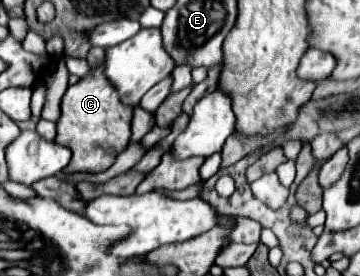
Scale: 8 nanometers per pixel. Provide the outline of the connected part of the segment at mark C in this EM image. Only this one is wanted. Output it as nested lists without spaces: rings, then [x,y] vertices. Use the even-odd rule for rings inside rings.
[[[98,67],[94,73],[88,73],[76,85],[68,87],[62,99],[62,117],[58,121],[58,135],[54,141],[72,151],[72,159],[62,171],[64,175],[102,173],[114,163],[114,157],[122,153],[130,143],[132,107],[120,101],[118,91],[110,85],[102,71],[104,67]]]

